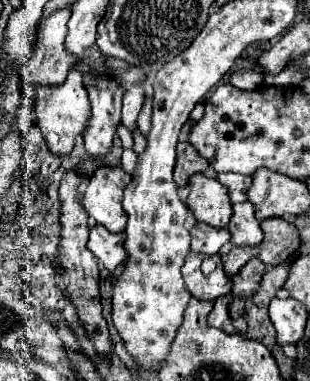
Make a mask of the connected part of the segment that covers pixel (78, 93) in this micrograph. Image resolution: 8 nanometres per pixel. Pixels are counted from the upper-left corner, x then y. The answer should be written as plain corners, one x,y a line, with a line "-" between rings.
70,68
66,82
60,86
38,86
34,108
36,108
36,116
38,116
38,126
44,134
44,140
48,144
50,152
56,156
72,152
74,136
84,130
86,118
90,118
90,102
88,102
86,88
82,86
80,70

